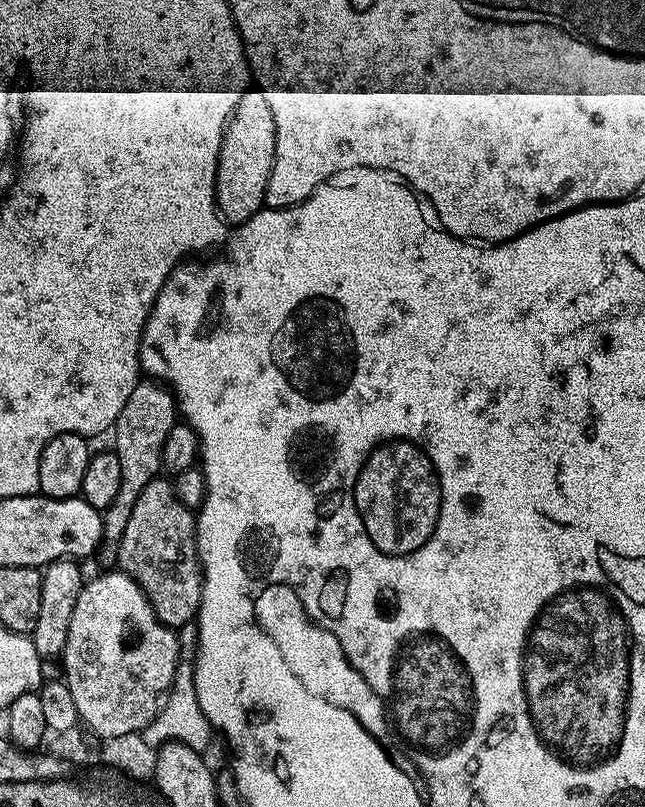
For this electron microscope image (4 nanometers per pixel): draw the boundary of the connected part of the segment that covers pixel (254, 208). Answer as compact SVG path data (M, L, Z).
M259 88L245 89L224 126L219 162L215 166L214 199L225 221L243 222L263 207L275 156L276 127L270 106L266 105L266 96Z

